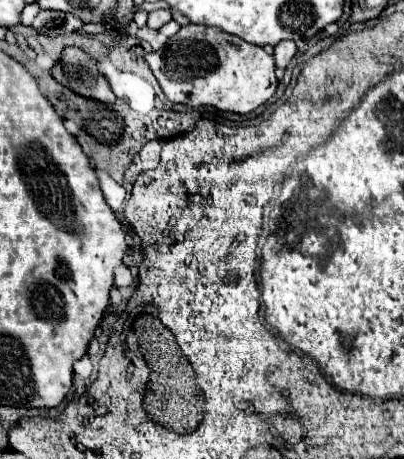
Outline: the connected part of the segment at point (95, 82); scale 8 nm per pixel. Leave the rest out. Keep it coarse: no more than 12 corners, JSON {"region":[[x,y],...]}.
{"region":[[64,47],[52,77],[70,91],[116,101],[96,59]]}

